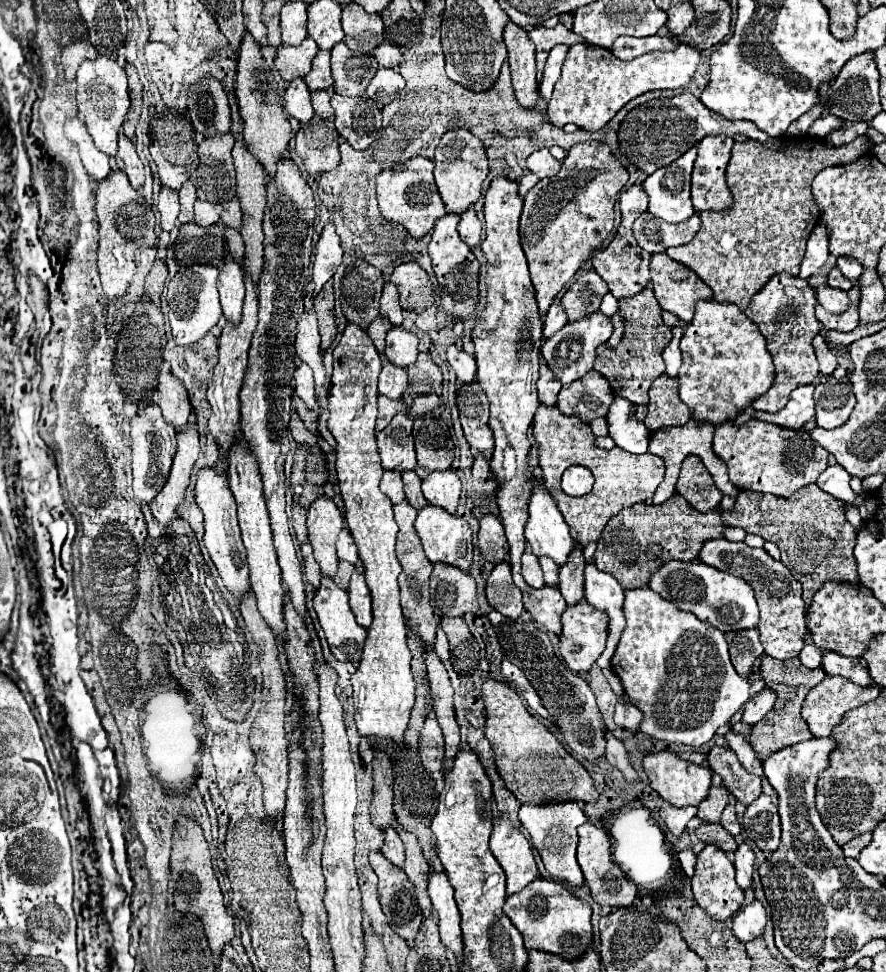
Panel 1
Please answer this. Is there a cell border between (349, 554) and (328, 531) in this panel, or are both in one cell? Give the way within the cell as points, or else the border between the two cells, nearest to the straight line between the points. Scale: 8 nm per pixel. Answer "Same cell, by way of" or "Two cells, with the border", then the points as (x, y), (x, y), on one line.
Two cells, with the border (339, 561), (339, 558), (337, 557), (336, 540), (338, 539), (338, 534), (340, 534), (340, 532), (343, 530), (343, 527), (346, 526)

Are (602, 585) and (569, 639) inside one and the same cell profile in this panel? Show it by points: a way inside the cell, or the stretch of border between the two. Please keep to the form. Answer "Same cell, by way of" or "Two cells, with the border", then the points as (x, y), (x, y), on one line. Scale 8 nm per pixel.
Two cells, with the border (585, 599), (592, 606), (607, 612), (607, 619), (609, 619), (607, 644), (596, 663)

